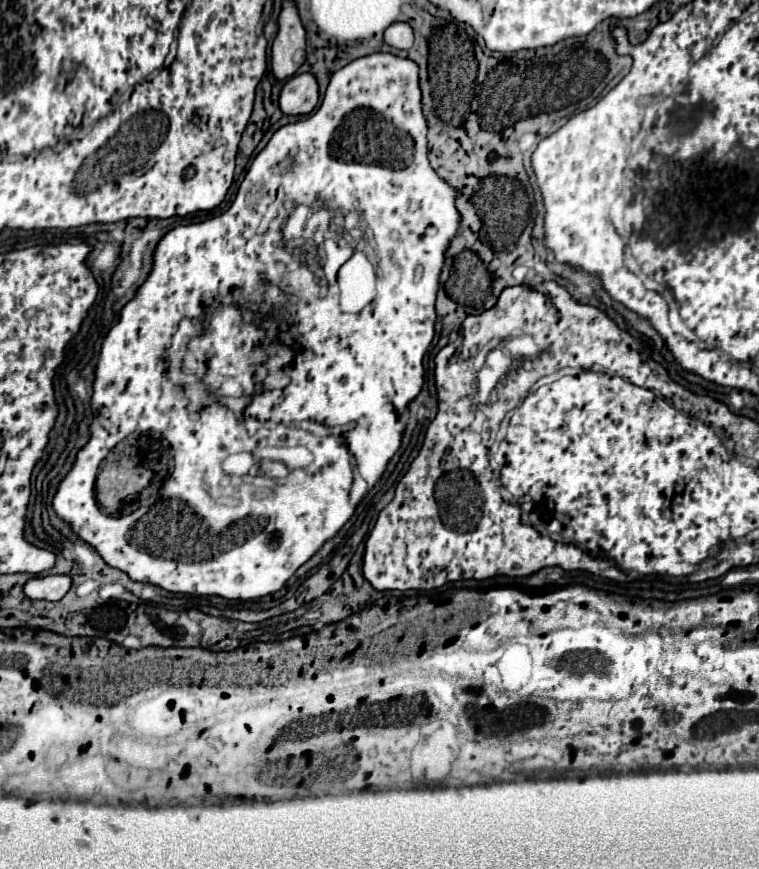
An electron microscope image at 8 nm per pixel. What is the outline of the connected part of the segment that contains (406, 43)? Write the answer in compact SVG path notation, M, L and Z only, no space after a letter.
M393 23L385 29L385 43L395 49L411 49L413 45L413 29L409 23Z

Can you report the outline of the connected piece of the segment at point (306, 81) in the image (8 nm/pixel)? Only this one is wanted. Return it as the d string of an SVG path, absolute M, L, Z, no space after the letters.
M313 73L291 77L281 91L279 107L285 115L309 115L319 103L319 83Z

